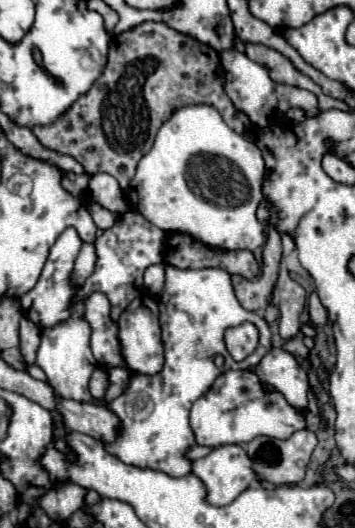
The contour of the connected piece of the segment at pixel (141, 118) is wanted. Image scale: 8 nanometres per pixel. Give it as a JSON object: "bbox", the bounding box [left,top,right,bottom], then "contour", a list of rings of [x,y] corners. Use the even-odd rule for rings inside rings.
{"bbox":[32,21,254,189],"contour":[[[146,21],[112,39],[108,65],[100,75],[98,83],[94,83],[94,87],[86,95],[82,95],[82,99],[78,99],[78,103],[74,103],[74,107],[70,107],[70,111],[62,115],[62,119],[58,119],[58,123],[52,123],[50,127],[34,127],[32,131],[46,149],[72,155],[76,161],[80,161],[88,175],[108,173],[120,183],[122,189],[126,189],[130,185],[130,179],[134,177],[138,161],[152,149],[154,137],[162,123],[170,119],[176,109],[200,103],[218,109],[224,123],[236,133],[252,133],[254,125],[250,117],[238,111],[224,91],[224,69],[220,63],[220,53],[190,35],[170,29],[166,23]]]}

